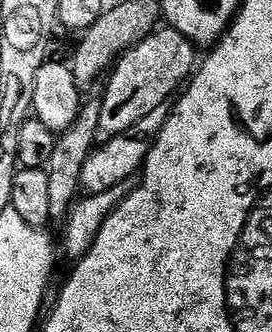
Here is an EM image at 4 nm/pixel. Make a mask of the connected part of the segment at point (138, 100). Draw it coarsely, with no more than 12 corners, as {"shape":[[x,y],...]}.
{"shape":[[161,25],[121,52],[98,132],[124,135],[194,70],[195,45]]}

